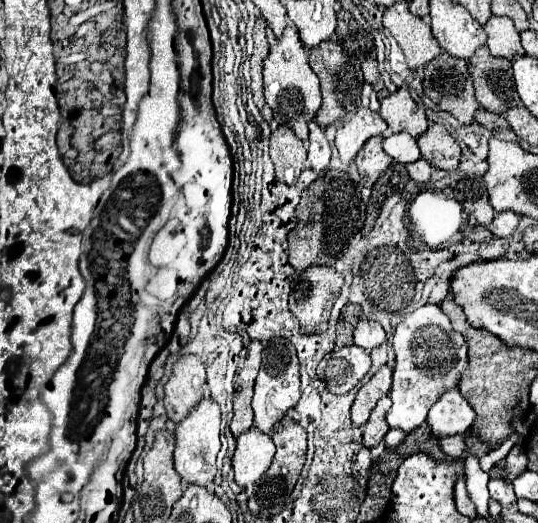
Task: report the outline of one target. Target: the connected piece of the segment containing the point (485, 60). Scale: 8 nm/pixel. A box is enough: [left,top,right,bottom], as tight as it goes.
[469,46,519,112]

